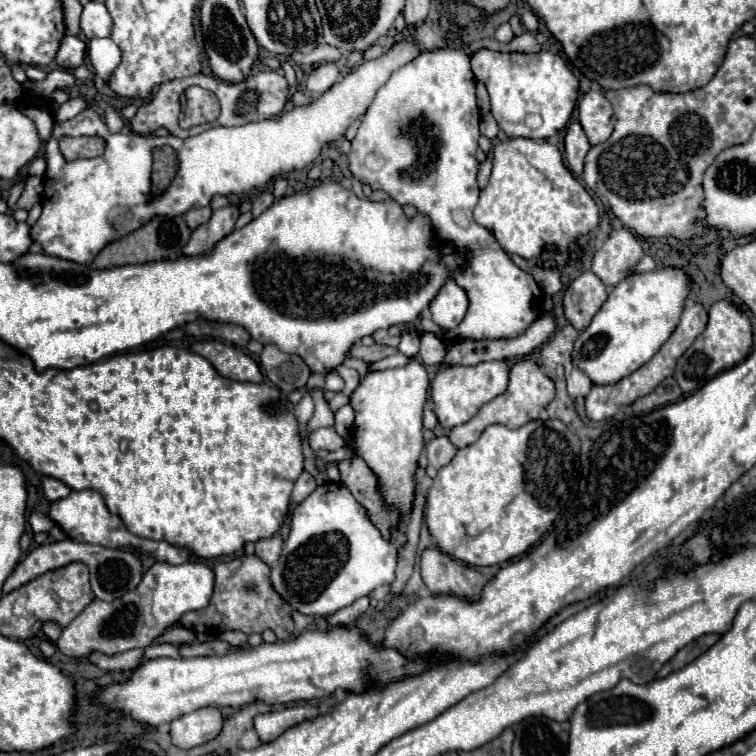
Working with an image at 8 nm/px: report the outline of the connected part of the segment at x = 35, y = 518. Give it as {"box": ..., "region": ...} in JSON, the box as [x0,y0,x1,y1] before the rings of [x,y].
{"box":[28,512,54,532],"region":[[[34,512],[34,514],[28,518],[28,522],[30,522],[32,532],[50,532],[50,530],[54,528],[52,518],[46,516],[46,514],[42,514],[42,512]]]}

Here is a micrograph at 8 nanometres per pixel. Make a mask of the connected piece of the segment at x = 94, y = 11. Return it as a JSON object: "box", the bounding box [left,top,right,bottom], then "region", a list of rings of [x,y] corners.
{"box":[80,2,112,38],"region":[[[88,2],[84,6],[84,12],[80,16],[80,30],[84,32],[84,36],[90,38],[102,38],[102,36],[110,36],[112,30],[112,18],[106,10],[106,6],[102,2]]]}

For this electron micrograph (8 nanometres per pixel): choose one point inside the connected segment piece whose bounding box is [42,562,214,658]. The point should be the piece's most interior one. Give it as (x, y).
(166, 592)

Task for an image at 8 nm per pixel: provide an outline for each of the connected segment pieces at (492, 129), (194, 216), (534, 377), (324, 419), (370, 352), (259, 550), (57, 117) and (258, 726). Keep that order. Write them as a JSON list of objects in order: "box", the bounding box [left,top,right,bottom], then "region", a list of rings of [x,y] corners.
[{"box":[480,114,498,140],"region":[[[484,114],[484,116],[482,116],[480,132],[482,132],[486,138],[490,138],[490,140],[496,138],[496,134],[498,134],[498,124],[496,124],[496,120],[494,120],[492,114]]]},{"box":[184,206,212,230],"region":[[[206,206],[206,208],[196,208],[196,210],[186,212],[186,214],[184,214],[184,220],[186,220],[188,228],[196,230],[198,226],[206,224],[206,222],[210,220],[210,216],[212,216],[212,208],[210,208],[210,206]]]},{"box":[448,360,554,448],"region":[[[520,360],[510,370],[510,384],[506,388],[506,392],[496,396],[492,402],[484,404],[480,408],[480,412],[470,422],[454,426],[448,434],[448,438],[452,440],[452,444],[456,444],[456,448],[466,448],[472,442],[476,442],[480,438],[480,434],[492,424],[504,424],[508,428],[520,428],[526,422],[536,420],[540,410],[546,408],[552,402],[552,398],[554,398],[554,382],[540,370],[540,366],[534,360]]]},{"box":[302,388,334,436],"region":[[[312,388],[308,394],[312,396],[316,410],[314,410],[314,416],[310,418],[310,422],[302,428],[302,436],[308,436],[310,432],[314,432],[322,426],[334,426],[334,412],[330,410],[328,402],[324,400],[324,390],[322,388]]]},{"box":[348,344,396,362],"region":[[[354,344],[348,352],[350,358],[358,358],[358,360],[364,360],[364,362],[376,362],[376,360],[382,360],[390,354],[396,354],[396,348],[388,348],[388,346],[380,346],[380,344],[372,344],[372,346],[362,346],[362,344]]]},{"box":[256,534,282,566],"region":[[[278,534],[272,536],[272,538],[266,538],[266,540],[256,542],[256,556],[262,562],[266,562],[268,566],[272,566],[278,560],[280,550],[282,550],[282,538]]]},{"box":[54,98,88,122],"region":[[[84,98],[68,100],[68,102],[64,102],[58,110],[54,110],[54,122],[70,120],[70,118],[74,118],[78,112],[82,112],[86,106],[88,106],[88,104],[86,104],[86,100],[84,100]]]},{"box":[254,704,318,742],"region":[[[302,704],[302,706],[288,706],[282,710],[272,710],[266,714],[256,714],[254,716],[254,730],[258,732],[262,742],[272,742],[280,736],[290,726],[296,726],[302,720],[318,716],[318,708],[312,704]]]}]

